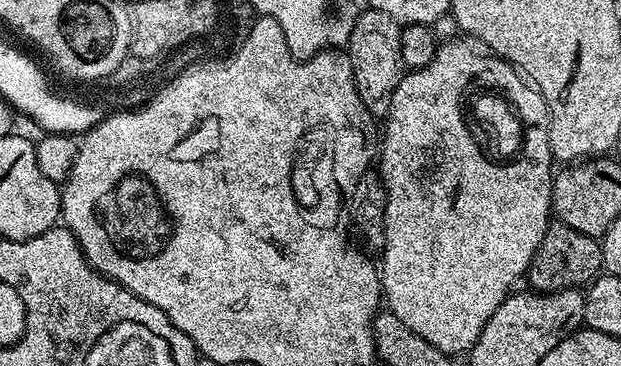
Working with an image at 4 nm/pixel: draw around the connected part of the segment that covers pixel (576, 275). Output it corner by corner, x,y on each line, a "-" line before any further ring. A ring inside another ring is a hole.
562,223
548,224
545,235
525,274
530,288
537,293
556,293
566,289
586,287
604,272
603,247
596,238

